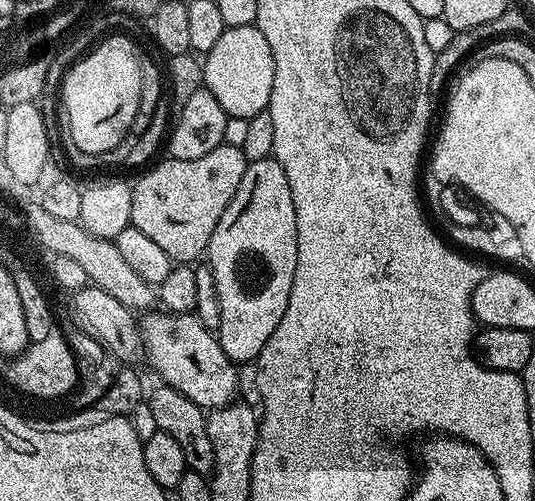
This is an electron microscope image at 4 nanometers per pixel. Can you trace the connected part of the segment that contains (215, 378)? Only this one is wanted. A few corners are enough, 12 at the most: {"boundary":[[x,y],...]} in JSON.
{"boundary":[[146,312],[144,356],[203,410],[238,396],[238,366],[193,313]]}

